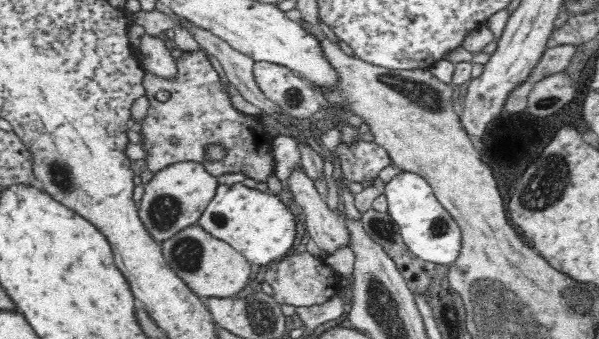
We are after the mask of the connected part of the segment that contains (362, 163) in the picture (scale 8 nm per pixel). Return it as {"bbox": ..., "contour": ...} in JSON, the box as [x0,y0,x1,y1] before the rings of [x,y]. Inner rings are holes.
{"bbox":[337,141,393,182],"contour":[[[358,141],[350,148],[339,144],[337,153],[343,178],[348,182],[370,181],[382,169],[393,165],[388,151],[374,141]]]}

